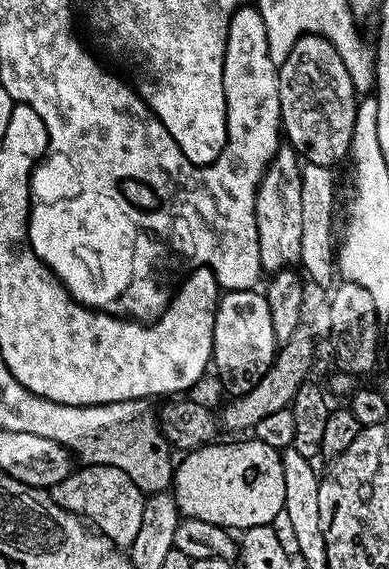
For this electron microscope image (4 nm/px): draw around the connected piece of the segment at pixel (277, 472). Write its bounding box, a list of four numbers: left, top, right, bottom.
[171,440,285,532]

